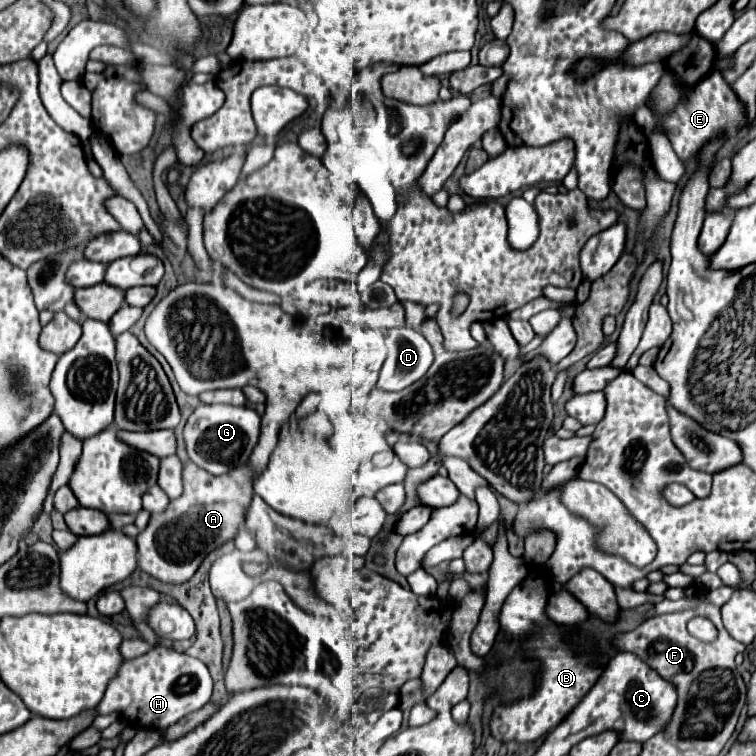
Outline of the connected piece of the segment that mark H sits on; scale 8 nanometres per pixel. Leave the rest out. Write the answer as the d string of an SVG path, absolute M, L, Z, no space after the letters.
M158 646L144 656L122 662L118 676L108 684L104 698L98 704L98 714L120 712L134 728L166 730L186 714L200 710L212 696L212 676L204 662L172 648Z

